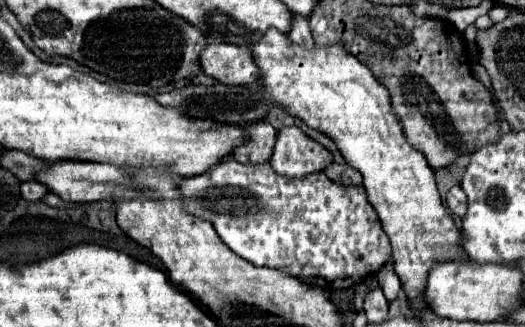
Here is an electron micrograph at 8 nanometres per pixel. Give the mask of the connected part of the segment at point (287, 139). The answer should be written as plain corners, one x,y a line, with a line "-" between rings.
282,127
276,135
272,169
288,177
304,177
322,171
332,161
332,153
318,141
310,139
300,127

